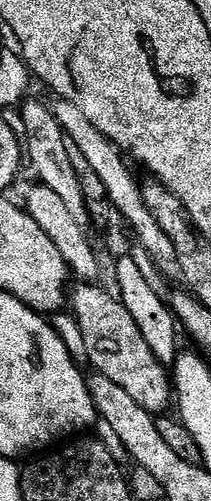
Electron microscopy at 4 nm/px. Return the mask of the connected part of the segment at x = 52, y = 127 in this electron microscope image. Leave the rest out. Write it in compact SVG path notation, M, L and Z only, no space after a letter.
M25 100L19 106L22 115L22 124L25 125L22 145L26 150L26 161L32 164L32 169L37 173L39 184L50 187L57 192L60 198L66 202L66 207L78 219L78 223L87 226L90 221L90 214L86 203L82 199L82 183L74 171L74 163L70 163L70 154L66 152L66 137L58 119L54 119L51 104L43 105L40 101Z

